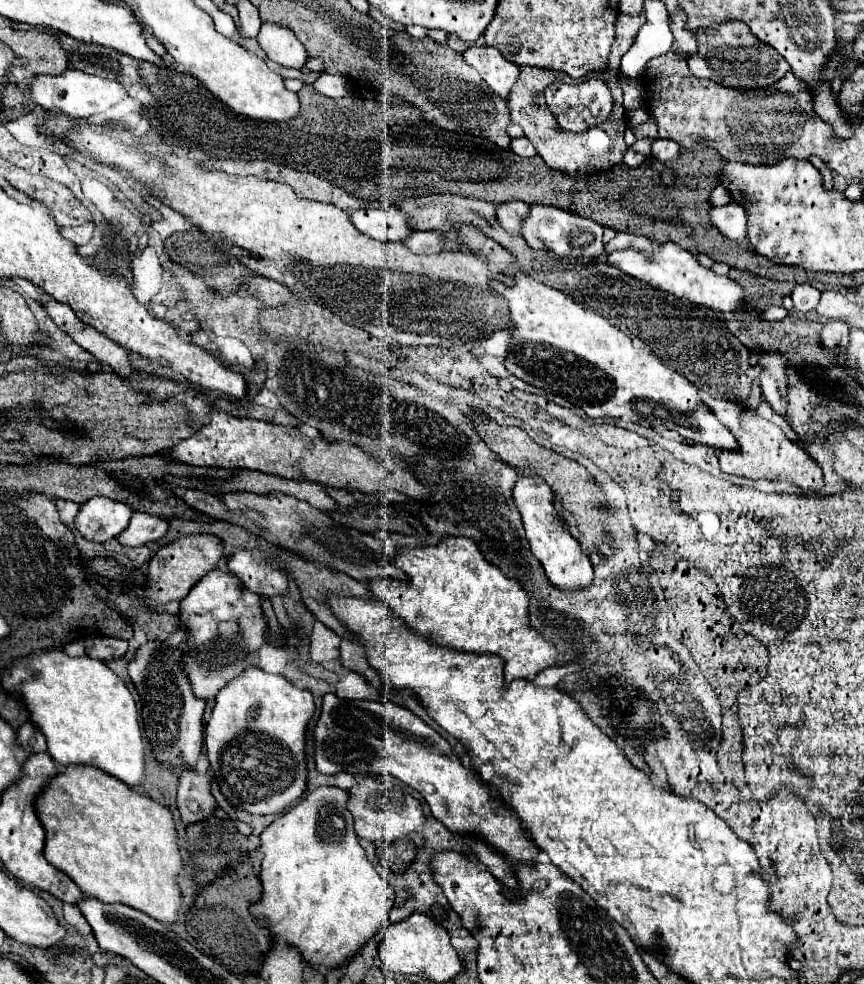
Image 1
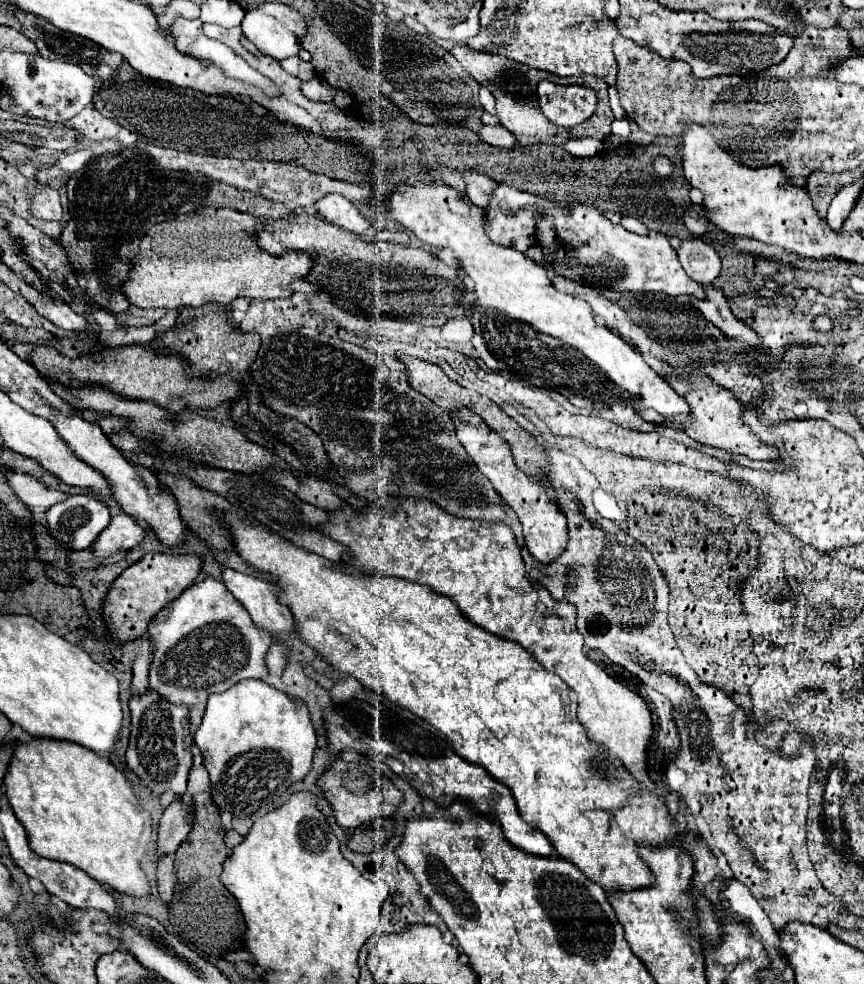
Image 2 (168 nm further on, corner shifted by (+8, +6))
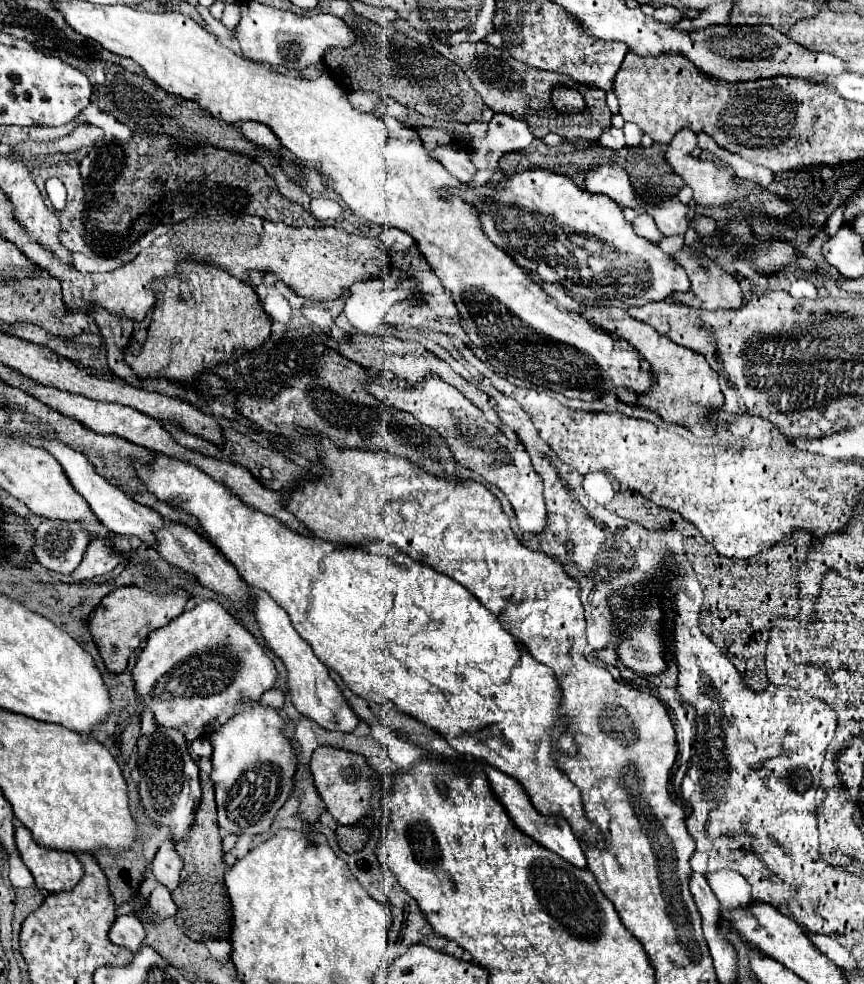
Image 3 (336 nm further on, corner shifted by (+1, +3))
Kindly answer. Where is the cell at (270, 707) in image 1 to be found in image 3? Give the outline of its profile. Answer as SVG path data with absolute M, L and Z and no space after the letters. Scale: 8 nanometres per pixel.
M240 700L236 704L236 712L232 718L226 720L214 734L210 734L210 744L214 748L212 754L212 782L216 790L216 806L218 806L218 824L220 828L232 834L262 834L272 824L276 812L286 802L288 794L294 788L294 776L298 768L298 750L294 748L292 740L284 734L286 718L272 706L264 706L252 700Z

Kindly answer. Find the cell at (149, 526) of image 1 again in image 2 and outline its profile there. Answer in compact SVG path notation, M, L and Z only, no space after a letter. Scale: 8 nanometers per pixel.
M119 513L119 515L113 515L107 529L99 533L95 543L91 545L91 551L95 557L105 559L117 551L133 549L135 545L141 543L143 535L145 535L145 529L133 517Z

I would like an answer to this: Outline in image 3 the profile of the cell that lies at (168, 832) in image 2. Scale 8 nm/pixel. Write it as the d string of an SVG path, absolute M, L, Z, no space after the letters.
M166 838L154 856L152 874L168 890L174 890L180 880L180 870L182 870L182 856L176 852L176 842L172 838Z

